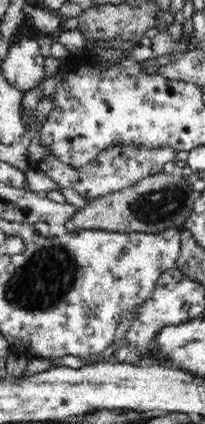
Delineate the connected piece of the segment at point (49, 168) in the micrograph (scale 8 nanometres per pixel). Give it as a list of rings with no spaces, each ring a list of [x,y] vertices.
[[[38,133],[31,147],[31,155],[29,155],[29,158],[31,158],[31,170],[35,172],[45,172],[49,177],[61,184],[61,187],[74,189],[78,191],[81,196],[95,200],[101,199],[101,197],[107,197],[107,195],[113,195],[113,193],[119,193],[119,191],[137,185],[137,183],[143,181],[143,179],[163,172],[163,167],[165,167],[167,163],[171,163],[171,161],[175,159],[175,155],[177,155],[177,152],[171,149],[149,151],[139,150],[139,148],[116,148],[115,150],[101,153],[95,161],[80,166],[79,169],[75,169],[70,165],[61,163],[57,158],[41,150],[41,148],[39,148]]]

